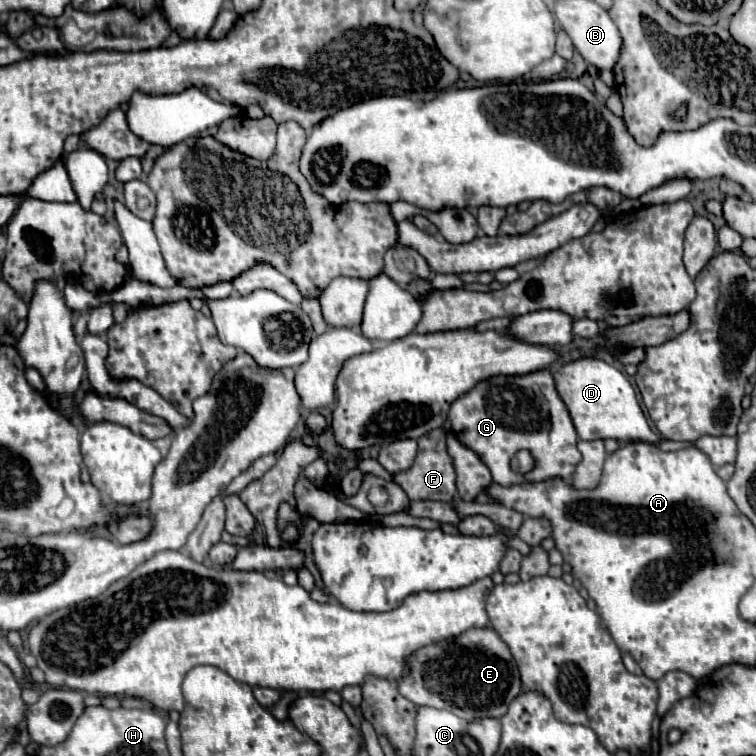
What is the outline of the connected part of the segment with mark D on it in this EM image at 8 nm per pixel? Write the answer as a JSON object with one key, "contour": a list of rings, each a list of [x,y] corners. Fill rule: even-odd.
{"contour":[[[580,358],[580,360],[574,360],[574,362],[568,362],[560,368],[554,370],[554,378],[556,378],[556,388],[558,388],[558,394],[560,398],[564,400],[564,404],[568,406],[570,410],[570,416],[574,420],[574,426],[576,426],[576,432],[582,440],[606,440],[606,438],[614,438],[618,442],[658,442],[660,438],[650,430],[648,422],[646,422],[646,416],[638,404],[638,398],[636,398],[636,392],[630,384],[630,380],[614,366],[606,364],[604,360],[596,360],[596,358]]]}

